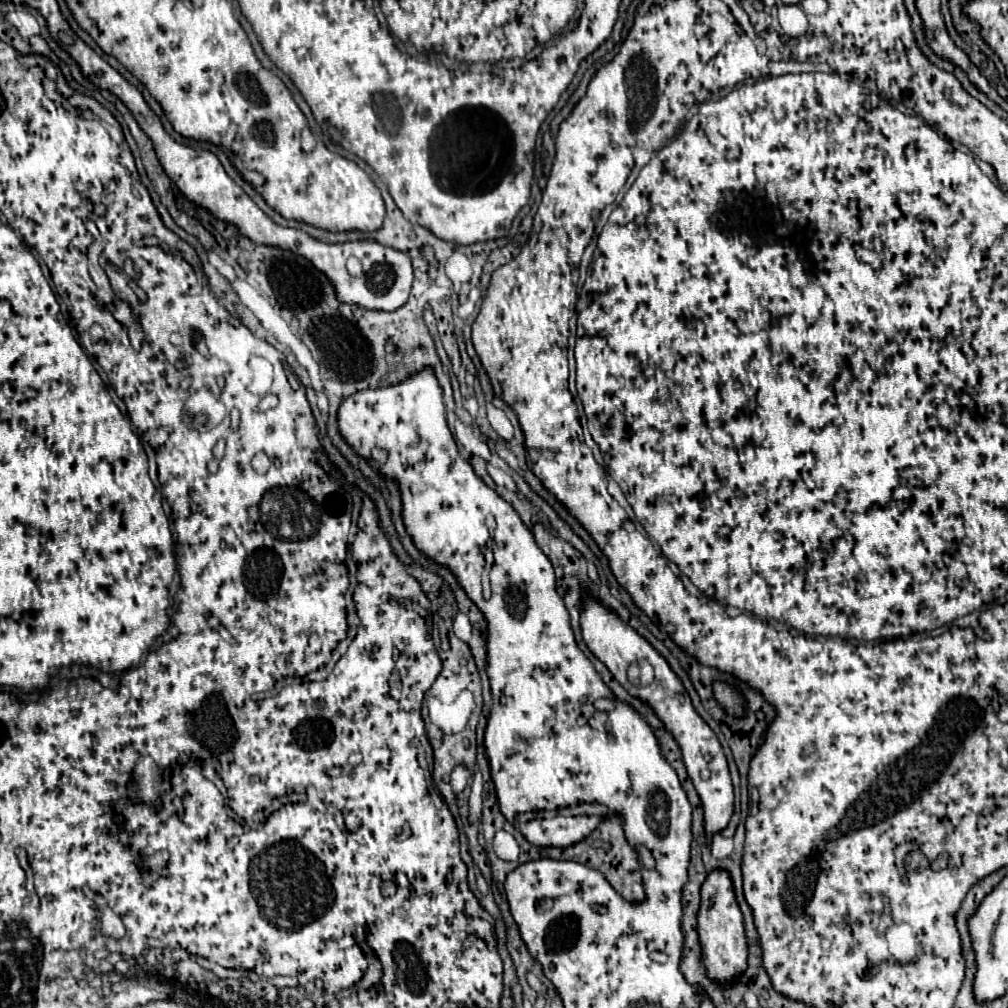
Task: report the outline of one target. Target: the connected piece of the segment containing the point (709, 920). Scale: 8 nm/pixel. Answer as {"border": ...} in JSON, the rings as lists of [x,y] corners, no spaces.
{"border":[[[712,871],[702,885],[702,903],[698,911],[698,941],[702,941],[702,965],[706,965],[706,975],[714,977],[714,981],[722,981],[722,985],[730,985],[734,977],[740,977],[748,967],[748,947],[742,925],[742,913],[738,909],[730,875],[726,871]]]}

